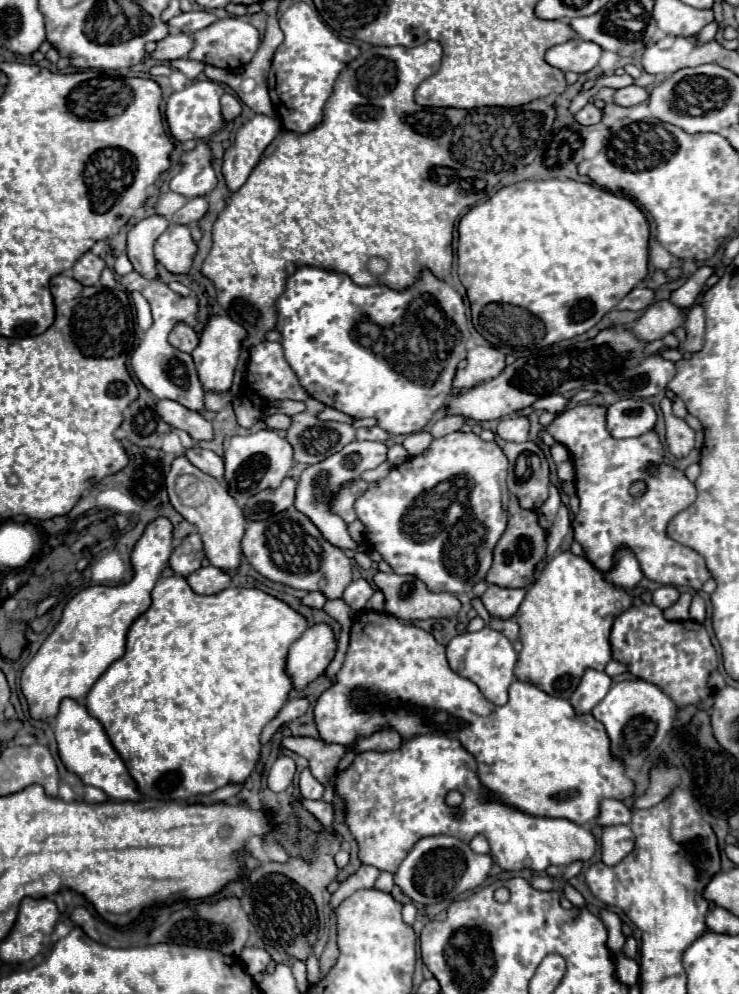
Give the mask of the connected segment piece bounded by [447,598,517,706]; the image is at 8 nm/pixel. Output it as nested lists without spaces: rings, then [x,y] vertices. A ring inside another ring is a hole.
[[[471,600],[473,608],[477,610],[477,614],[485,620],[485,628],[479,632],[465,632],[455,636],[449,644],[447,644],[447,660],[449,666],[463,678],[471,680],[473,684],[479,686],[479,690],[483,692],[483,696],[487,696],[487,700],[491,700],[493,704],[505,704],[507,702],[507,688],[509,684],[515,680],[513,670],[515,670],[515,662],[517,662],[517,654],[513,650],[513,644],[497,630],[493,630],[489,626],[491,616],[487,614],[487,610],[483,608],[483,604],[479,600]]]

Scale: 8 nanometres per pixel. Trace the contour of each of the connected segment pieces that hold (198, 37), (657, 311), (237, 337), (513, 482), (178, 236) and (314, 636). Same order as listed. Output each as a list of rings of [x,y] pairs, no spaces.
[[[233,16],[217,20],[215,24],[195,32],[193,36],[195,36],[195,48],[189,52],[189,58],[191,60],[199,60],[203,64],[217,66],[217,68],[225,68],[225,70],[245,66],[255,56],[257,48],[261,46],[259,32],[247,20],[233,18]]]
[[[661,300],[651,304],[651,308],[645,310],[645,314],[637,320],[633,332],[641,340],[653,342],[653,340],[665,338],[667,334],[675,332],[683,324],[685,324],[685,312],[675,304]]]
[[[227,314],[209,316],[203,332],[199,334],[199,344],[191,352],[195,366],[197,366],[197,372],[199,372],[199,380],[205,390],[225,392],[231,388],[233,372],[235,372],[239,352],[241,352],[241,342],[245,340],[245,336],[247,336],[247,330],[241,324],[237,324],[235,320],[231,320]]]
[[[507,442],[503,446],[503,452],[505,452],[505,456],[507,456],[509,464],[511,464],[509,476],[507,476],[509,494],[519,500],[521,508],[525,508],[525,510],[537,510],[547,500],[547,494],[549,494],[549,466],[547,466],[545,454],[533,442],[523,442],[523,444]]]
[[[171,224],[155,242],[155,258],[173,274],[187,274],[191,270],[197,244],[191,238],[189,226]]]
[[[313,624],[305,634],[289,648],[287,676],[295,690],[303,690],[309,682],[319,678],[335,656],[335,636],[327,624]]]

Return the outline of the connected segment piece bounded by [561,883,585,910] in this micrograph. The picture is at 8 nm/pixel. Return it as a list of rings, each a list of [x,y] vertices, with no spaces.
[[[566,883],[563,888],[561,894],[577,908],[577,910],[581,910],[583,906],[585,906],[585,900],[583,900],[583,896],[579,894],[579,892],[573,888],[570,884]]]

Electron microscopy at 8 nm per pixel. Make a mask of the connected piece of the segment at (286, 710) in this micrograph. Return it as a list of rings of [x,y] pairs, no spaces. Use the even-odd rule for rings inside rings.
[[[305,698],[289,700],[289,702],[281,708],[281,712],[277,714],[277,718],[263,730],[263,734],[261,734],[261,744],[269,742],[269,738],[275,734],[275,730],[277,730],[281,724],[285,724],[285,722],[289,722],[289,720],[295,720],[295,718],[303,716],[307,708],[309,708],[309,700],[305,700]]]

